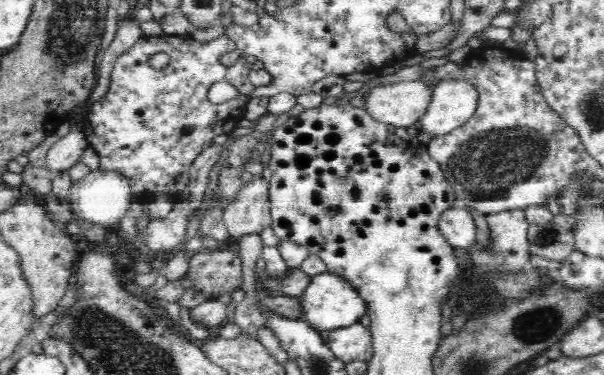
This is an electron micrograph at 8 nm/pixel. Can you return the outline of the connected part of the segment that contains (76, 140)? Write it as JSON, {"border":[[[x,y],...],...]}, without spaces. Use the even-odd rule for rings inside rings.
{"border":[[[69,131],[47,151],[46,166],[56,172],[69,169],[79,162],[87,148],[87,137],[82,131]]]}

